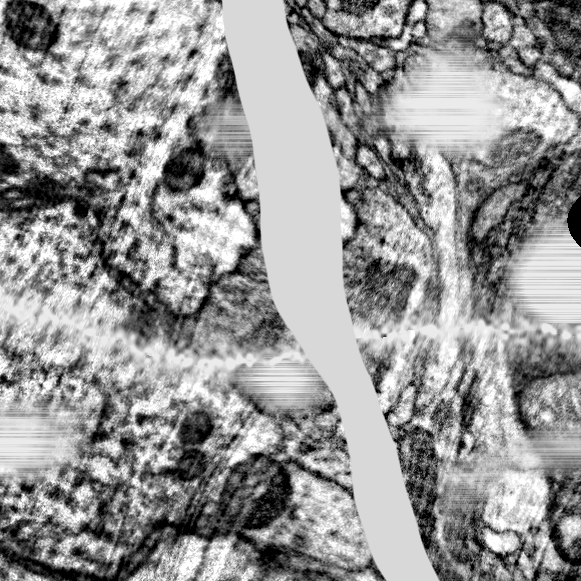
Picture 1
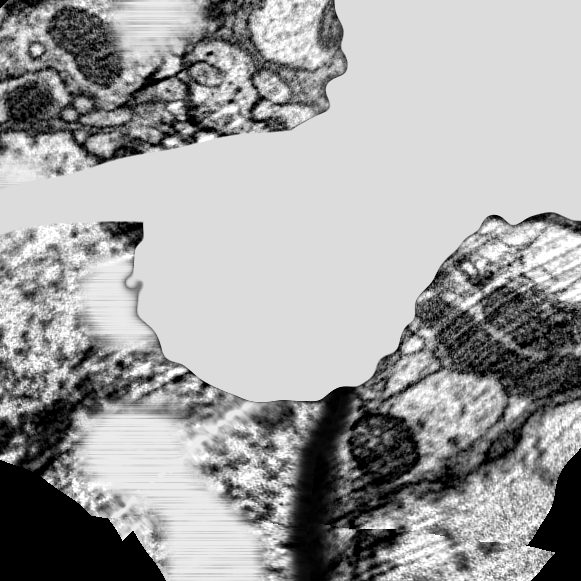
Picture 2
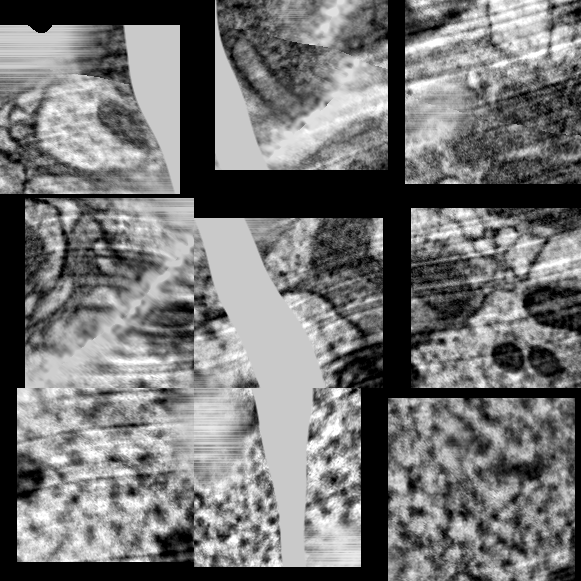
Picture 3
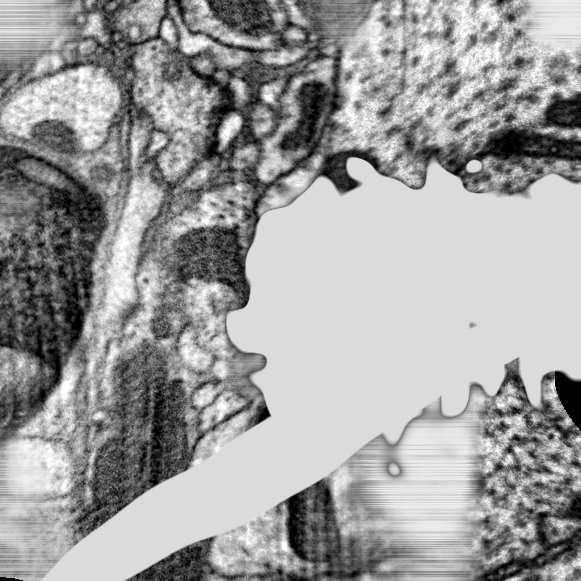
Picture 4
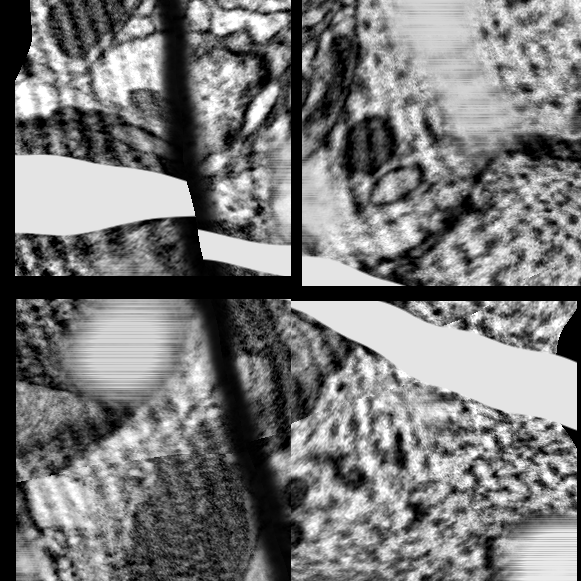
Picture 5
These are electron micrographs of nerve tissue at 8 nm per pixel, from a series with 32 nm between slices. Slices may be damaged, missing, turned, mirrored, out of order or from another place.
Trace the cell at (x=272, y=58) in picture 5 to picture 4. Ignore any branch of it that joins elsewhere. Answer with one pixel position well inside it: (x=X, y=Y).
(x=237, y=88)

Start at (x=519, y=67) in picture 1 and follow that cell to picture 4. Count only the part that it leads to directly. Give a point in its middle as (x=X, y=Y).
(x=87, y=47)

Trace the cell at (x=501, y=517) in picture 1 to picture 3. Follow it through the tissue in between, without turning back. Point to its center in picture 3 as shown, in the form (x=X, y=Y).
(x=520, y=23)

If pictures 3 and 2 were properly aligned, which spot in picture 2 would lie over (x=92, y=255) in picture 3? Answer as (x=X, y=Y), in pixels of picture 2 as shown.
(x=161, y=108)

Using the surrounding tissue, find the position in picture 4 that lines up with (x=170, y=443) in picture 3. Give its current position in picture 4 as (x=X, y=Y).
(x=458, y=120)

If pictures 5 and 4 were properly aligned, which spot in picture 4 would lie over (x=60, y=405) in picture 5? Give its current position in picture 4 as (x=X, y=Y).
(x=5, y=365)

